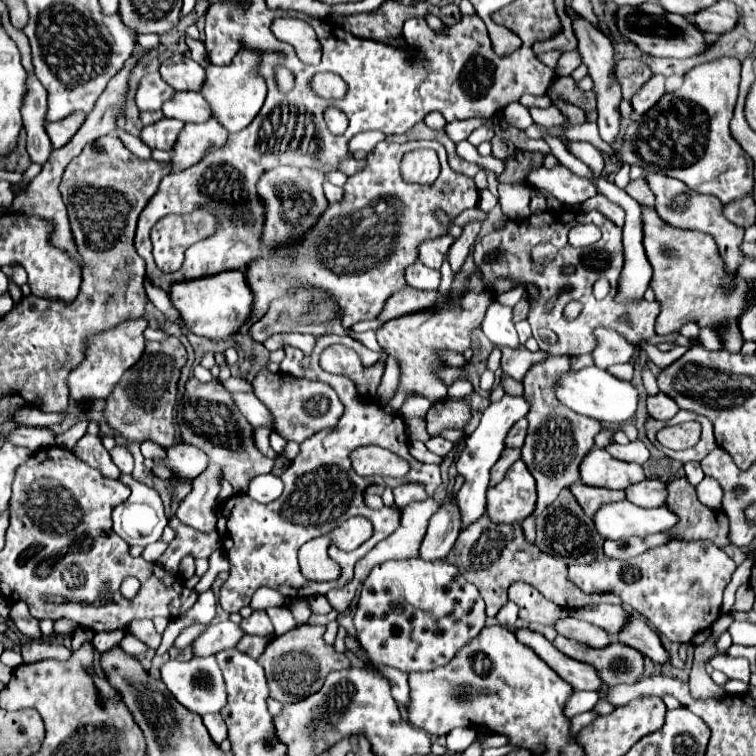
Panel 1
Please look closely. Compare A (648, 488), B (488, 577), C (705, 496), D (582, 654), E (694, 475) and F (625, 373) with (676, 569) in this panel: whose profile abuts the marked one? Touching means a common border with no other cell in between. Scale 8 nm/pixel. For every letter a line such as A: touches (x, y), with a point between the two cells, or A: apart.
A: apart
B: touches (574, 582)
C: apart
D: apart
E: apart
F: apart

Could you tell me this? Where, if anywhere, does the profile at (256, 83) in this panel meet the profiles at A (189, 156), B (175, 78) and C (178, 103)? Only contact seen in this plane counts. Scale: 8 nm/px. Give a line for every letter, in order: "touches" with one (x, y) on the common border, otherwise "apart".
A: touches (221, 125)
B: touches (204, 81)
C: touches (208, 102)

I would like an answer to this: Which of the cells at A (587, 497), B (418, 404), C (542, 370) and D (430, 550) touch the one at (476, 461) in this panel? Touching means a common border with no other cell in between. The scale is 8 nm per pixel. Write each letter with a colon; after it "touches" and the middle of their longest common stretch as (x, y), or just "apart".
A: apart
B: apart
C: touches (529, 405)
D: touches (459, 512)

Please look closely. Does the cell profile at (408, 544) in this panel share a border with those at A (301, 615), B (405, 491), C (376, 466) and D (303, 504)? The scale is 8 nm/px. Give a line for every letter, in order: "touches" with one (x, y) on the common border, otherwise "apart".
A: apart
B: touches (412, 502)
C: apart
D: touches (388, 535)

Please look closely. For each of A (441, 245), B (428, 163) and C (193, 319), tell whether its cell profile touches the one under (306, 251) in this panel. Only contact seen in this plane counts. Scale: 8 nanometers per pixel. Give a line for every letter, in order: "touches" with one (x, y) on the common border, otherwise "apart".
A: touches (424, 242)
B: touches (417, 182)
C: touches (252, 292)

